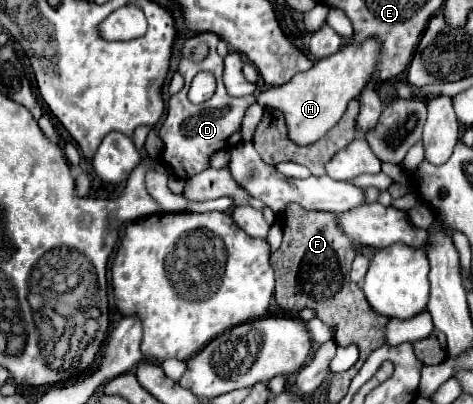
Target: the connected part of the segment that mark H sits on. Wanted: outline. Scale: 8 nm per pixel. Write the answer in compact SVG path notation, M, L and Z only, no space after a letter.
M365 39L363 43L347 43L335 55L315 61L311 71L297 73L283 87L267 87L259 93L257 103L263 107L277 107L285 113L289 137L299 145L309 145L321 139L331 127L337 125L351 99L357 99L367 83L375 77L381 55L379 39Z

